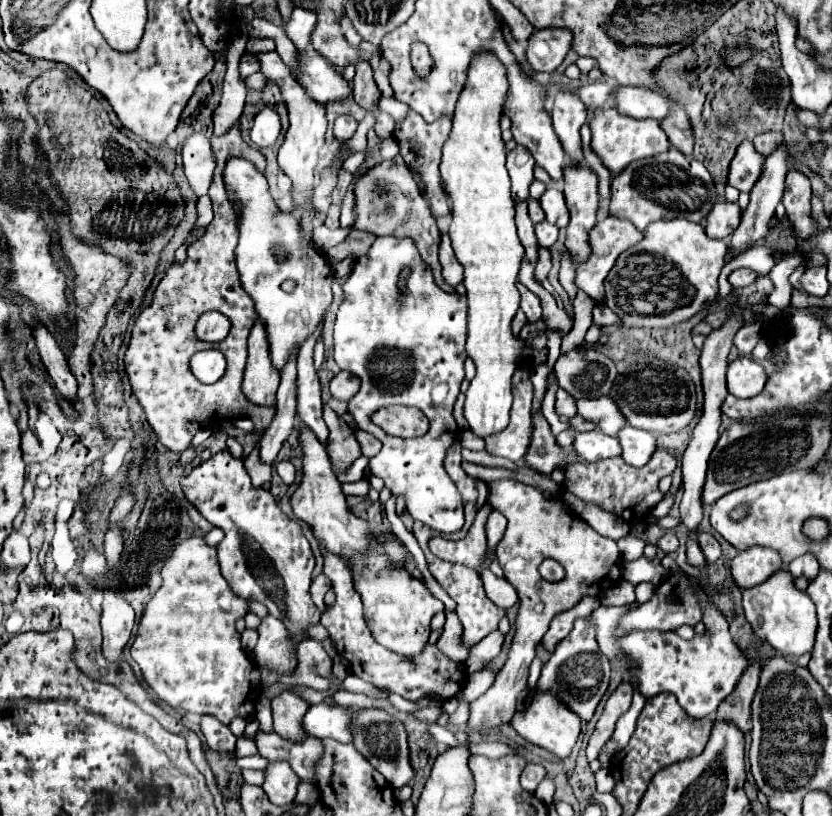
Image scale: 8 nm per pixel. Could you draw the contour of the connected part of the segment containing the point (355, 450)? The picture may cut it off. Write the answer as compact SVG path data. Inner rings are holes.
M324 404L322 414L330 430L330 440L326 444L330 460L338 470L346 470L360 456L360 444L350 426L330 406Z

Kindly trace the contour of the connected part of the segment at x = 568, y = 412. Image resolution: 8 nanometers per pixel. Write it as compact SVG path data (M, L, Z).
M558 388L558 392L556 392L555 410L559 416L571 418L577 414L576 400L566 390Z

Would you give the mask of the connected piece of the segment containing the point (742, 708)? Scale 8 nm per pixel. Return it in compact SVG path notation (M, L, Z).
M754 660L746 670L746 676L742 676L742 680L738 682L738 688L734 688L734 692L726 696L726 700L720 704L716 712L716 720L732 722L738 726L742 734L748 734L752 728L750 724L752 698L758 690L758 680L760 680L760 662Z

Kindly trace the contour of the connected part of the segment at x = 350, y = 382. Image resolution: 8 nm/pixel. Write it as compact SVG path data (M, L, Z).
M338 372L332 382L330 382L330 394L338 400L348 402L350 396L354 396L354 392L358 392L358 378L354 378L354 374L350 372Z

